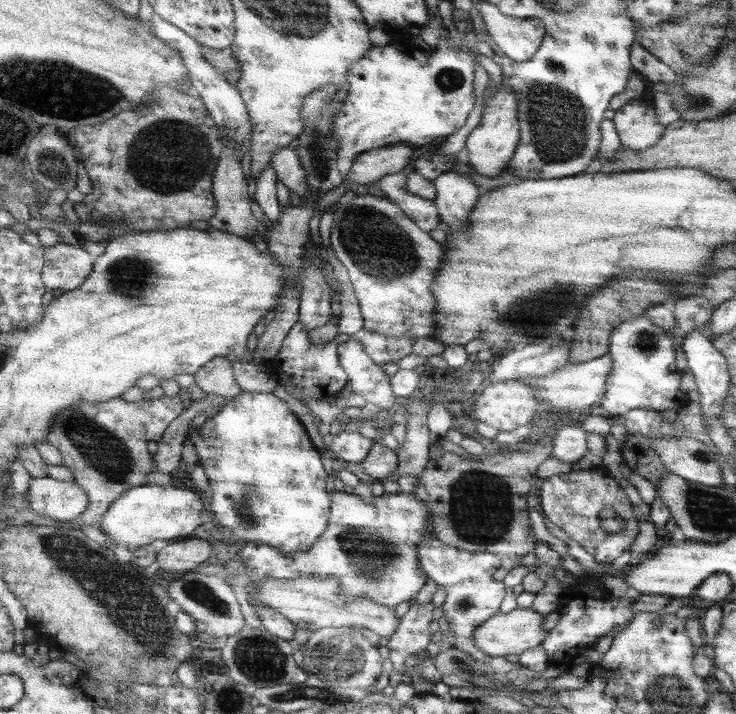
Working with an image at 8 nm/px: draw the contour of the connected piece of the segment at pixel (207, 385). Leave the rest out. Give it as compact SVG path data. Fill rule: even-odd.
M219 356L196 372L196 385L207 395L225 398L227 404L244 392L237 383L233 369L234 363L229 358Z

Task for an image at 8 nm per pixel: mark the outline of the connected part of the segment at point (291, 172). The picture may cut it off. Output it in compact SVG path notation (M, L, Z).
M289 146L277 150L273 154L271 166L275 169L278 179L293 194L297 194L304 200L304 196L309 190L309 180L307 180L307 171L301 162L297 149Z

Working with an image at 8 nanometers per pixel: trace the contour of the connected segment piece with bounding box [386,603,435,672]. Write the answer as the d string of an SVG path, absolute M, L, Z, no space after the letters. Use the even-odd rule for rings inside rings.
M410 604L409 610L401 616L395 626L395 633L387 638L386 647L389 650L389 660L392 668L399 672L407 672L407 658L423 653L431 640L429 623L435 606L433 604Z

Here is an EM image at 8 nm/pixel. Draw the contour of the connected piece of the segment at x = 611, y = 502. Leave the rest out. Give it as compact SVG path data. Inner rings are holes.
M602 465L595 470L551 475L537 482L535 487L539 501L537 508L542 516L563 530L567 538L585 548L585 552L591 554L595 562L612 564L619 554L629 548L637 535L637 520L632 506L623 489ZM603 508L611 508L624 518L625 528L622 532L609 534L599 525L599 512Z

